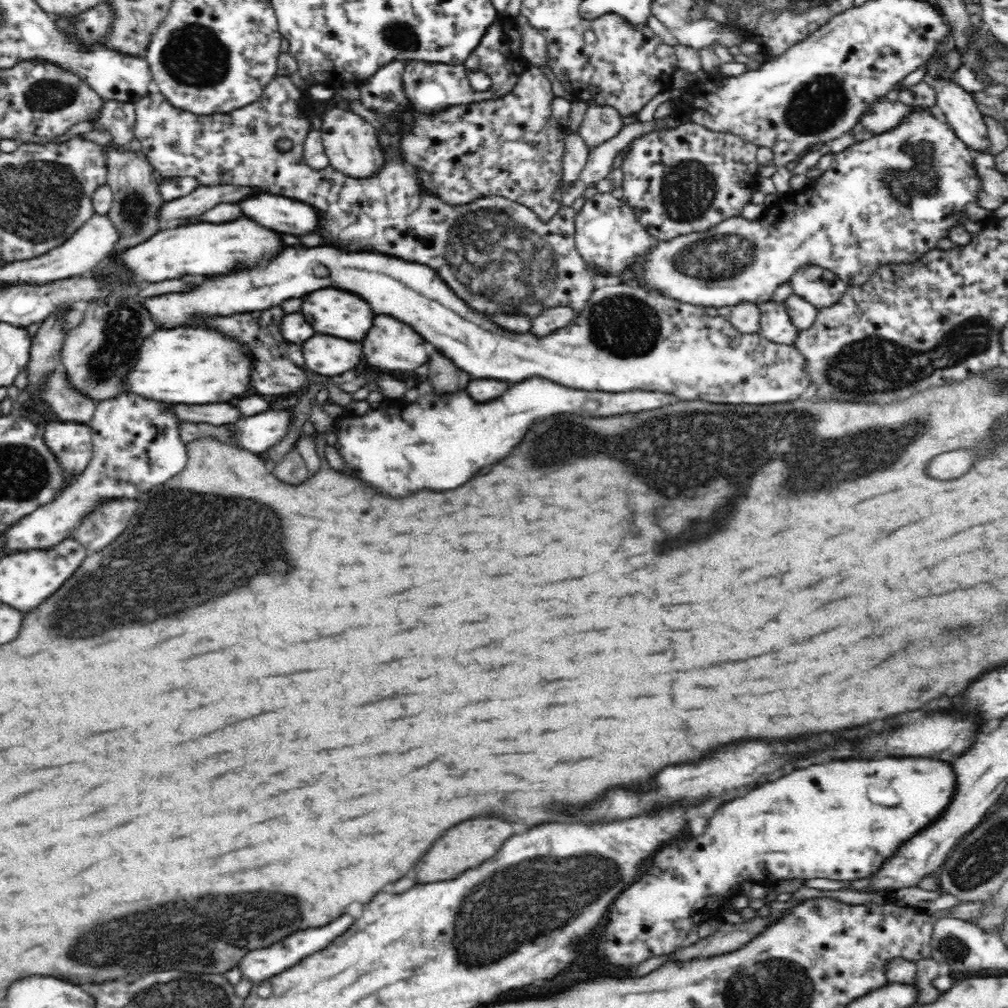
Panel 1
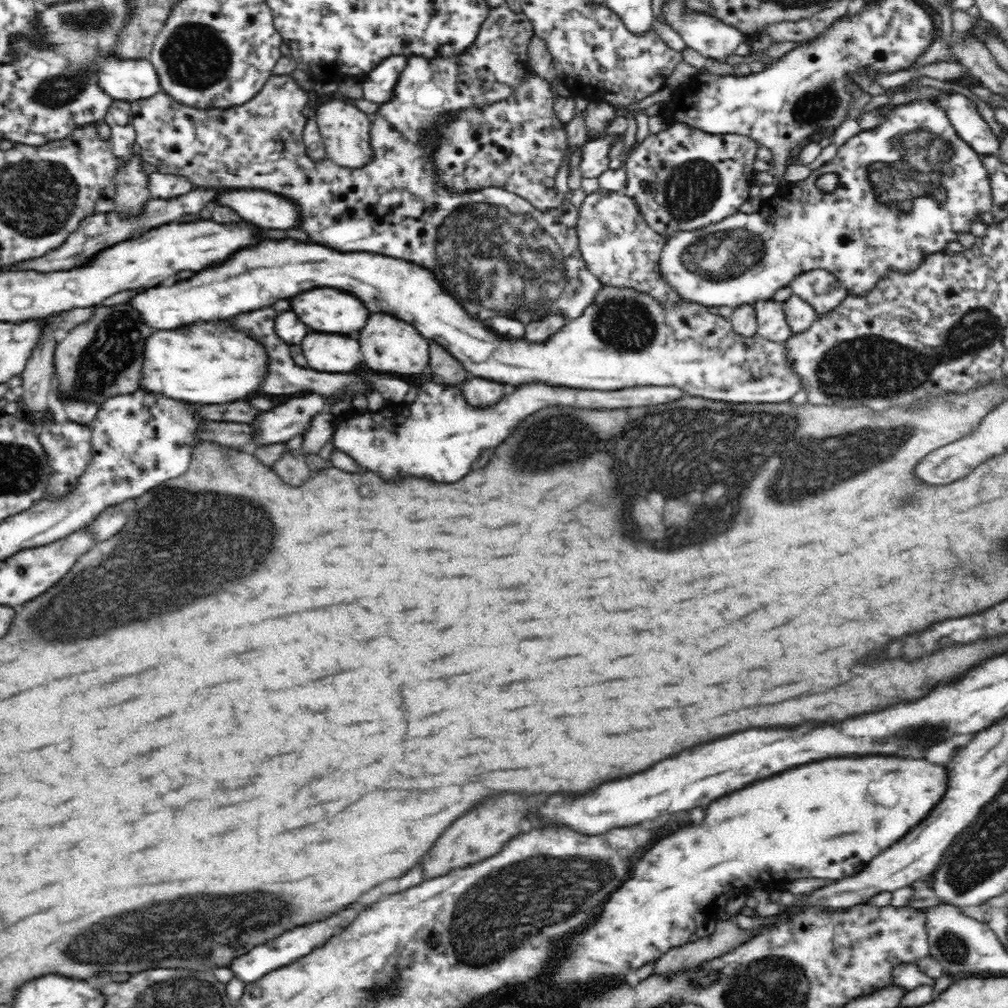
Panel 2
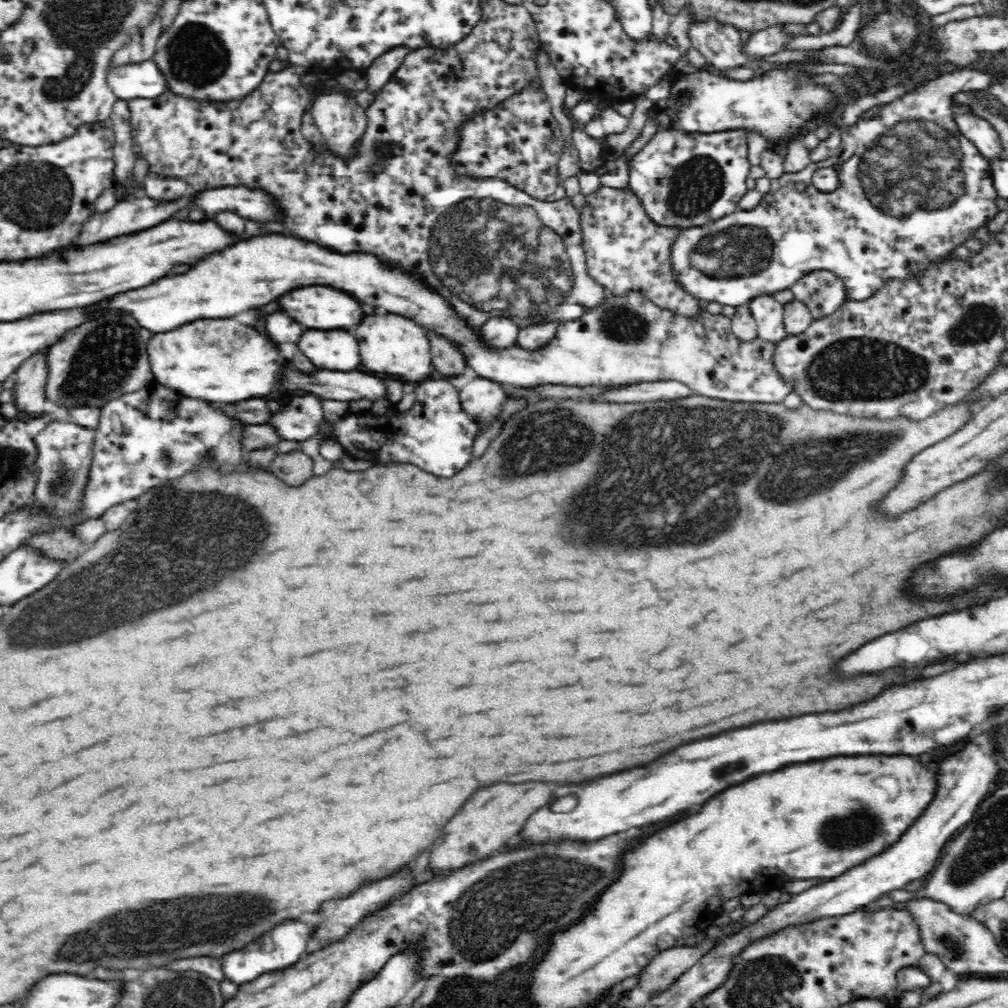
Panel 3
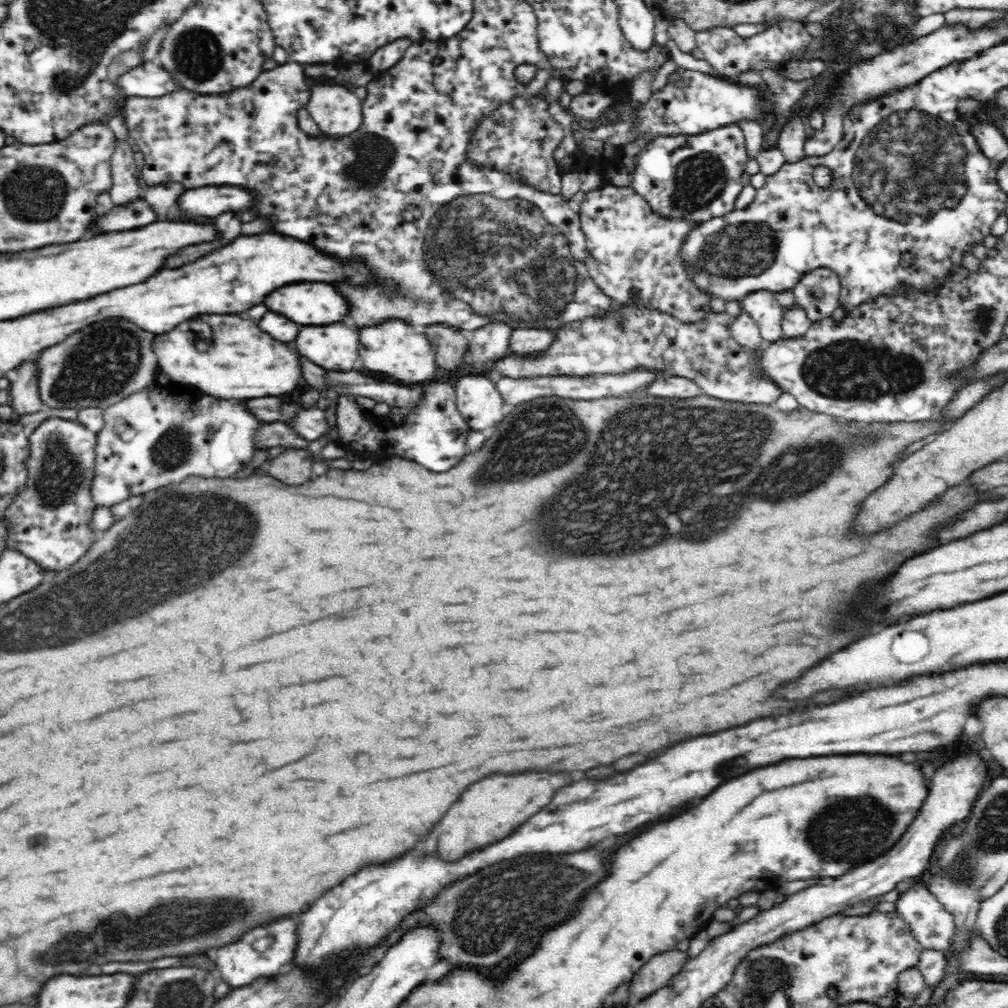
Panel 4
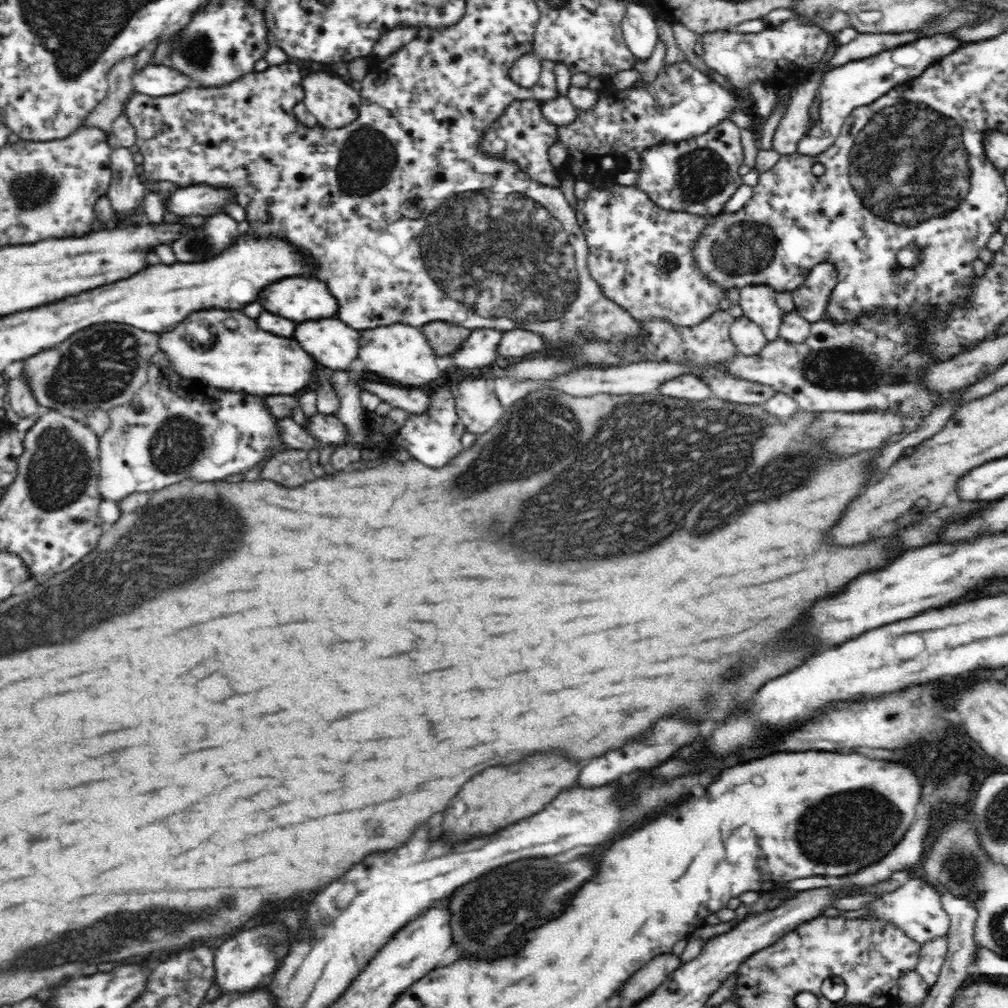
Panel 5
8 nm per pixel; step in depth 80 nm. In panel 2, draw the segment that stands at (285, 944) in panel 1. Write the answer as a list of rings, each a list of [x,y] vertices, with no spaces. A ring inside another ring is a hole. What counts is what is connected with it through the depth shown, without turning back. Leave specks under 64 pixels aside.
[[[332,916],[324,922],[310,922],[310,924],[302,924],[302,926],[294,926],[290,930],[284,930],[280,936],[254,946],[250,952],[231,958],[229,965],[230,972],[234,974],[236,980],[251,983],[262,978],[266,973],[278,970],[279,968],[288,966],[303,956],[311,953],[318,946],[322,946],[332,935],[342,930],[346,926],[344,918],[340,916]]]

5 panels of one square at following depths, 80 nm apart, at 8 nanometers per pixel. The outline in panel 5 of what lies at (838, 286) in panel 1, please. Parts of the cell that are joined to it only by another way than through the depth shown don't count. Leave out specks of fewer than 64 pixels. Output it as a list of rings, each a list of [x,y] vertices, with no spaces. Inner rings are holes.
[[[822,261],[809,270],[806,282],[797,290],[790,291],[795,304],[795,313],[811,323],[822,320],[826,299],[838,282],[836,267]]]

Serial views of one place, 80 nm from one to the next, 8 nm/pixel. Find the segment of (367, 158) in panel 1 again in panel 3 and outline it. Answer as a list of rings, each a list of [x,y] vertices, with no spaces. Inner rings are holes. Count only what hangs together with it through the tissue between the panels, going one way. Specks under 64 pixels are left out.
[[[315,92],[309,112],[323,136],[323,142],[336,155],[347,157],[366,130],[365,110],[354,96],[340,92]]]

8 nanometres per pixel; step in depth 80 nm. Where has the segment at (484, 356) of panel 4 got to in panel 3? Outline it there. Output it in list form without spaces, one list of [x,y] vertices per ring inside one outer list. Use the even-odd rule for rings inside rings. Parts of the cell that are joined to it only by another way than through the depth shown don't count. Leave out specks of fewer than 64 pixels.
[[[490,317],[479,329],[478,337],[483,348],[487,350],[506,350],[516,344],[519,327],[512,320],[505,317]]]

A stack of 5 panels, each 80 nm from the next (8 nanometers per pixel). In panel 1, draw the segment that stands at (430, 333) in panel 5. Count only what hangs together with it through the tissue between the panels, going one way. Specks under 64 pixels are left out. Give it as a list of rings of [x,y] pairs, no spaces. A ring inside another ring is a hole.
[[[438,349],[430,354],[428,366],[428,378],[432,389],[442,393],[464,389],[472,378],[470,374],[466,374],[465,370],[458,367],[450,357]]]

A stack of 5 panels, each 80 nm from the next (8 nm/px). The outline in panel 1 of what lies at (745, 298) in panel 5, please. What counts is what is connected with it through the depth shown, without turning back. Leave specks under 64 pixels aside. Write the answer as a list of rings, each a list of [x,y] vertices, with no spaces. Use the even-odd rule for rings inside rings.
[[[770,300],[758,303],[757,307],[759,308],[757,333],[771,342],[793,345],[798,330],[791,323],[784,303]]]

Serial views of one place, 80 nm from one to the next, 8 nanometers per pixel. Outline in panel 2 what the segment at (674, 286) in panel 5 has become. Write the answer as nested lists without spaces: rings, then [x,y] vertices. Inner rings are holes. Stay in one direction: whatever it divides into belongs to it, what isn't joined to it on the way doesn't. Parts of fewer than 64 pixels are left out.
[[[598,189],[597,192],[587,195],[586,200],[579,209],[578,218],[578,242],[579,247],[586,261],[590,272],[606,287],[631,288],[638,292],[650,295],[656,302],[671,304],[672,306],[682,306],[687,300],[674,291],[674,287],[666,281],[662,275],[661,254],[668,242],[670,234],[655,231],[646,219],[642,217],[638,204],[633,197],[624,196],[619,191],[609,191]]]

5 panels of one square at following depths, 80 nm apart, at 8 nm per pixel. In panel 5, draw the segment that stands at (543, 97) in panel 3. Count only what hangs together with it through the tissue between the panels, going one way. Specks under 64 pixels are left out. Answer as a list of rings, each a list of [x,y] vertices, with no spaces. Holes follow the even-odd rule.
[[[516,101],[500,118],[498,123],[493,125],[487,136],[482,140],[486,153],[506,157],[516,161],[525,173],[530,173],[532,179],[540,184],[560,186],[561,180],[556,175],[555,168],[548,160],[548,149],[551,140],[556,138],[556,128],[554,124],[547,122],[540,114],[540,105],[538,101]]]

